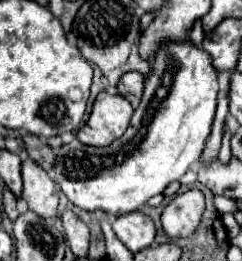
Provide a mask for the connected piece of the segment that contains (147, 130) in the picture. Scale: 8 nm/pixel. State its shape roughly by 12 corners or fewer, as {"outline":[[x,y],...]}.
{"outline":[[168,42],[108,148],[72,140],[52,176],[74,206],[136,212],[200,160],[212,58]]}

